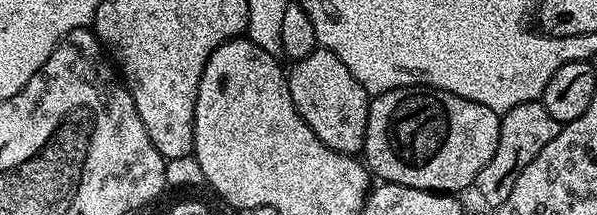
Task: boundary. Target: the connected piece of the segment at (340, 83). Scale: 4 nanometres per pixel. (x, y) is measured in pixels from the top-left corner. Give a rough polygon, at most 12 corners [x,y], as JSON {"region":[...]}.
{"region":[[316,48],[287,74],[305,124],[329,148],[358,155],[369,95]]}

